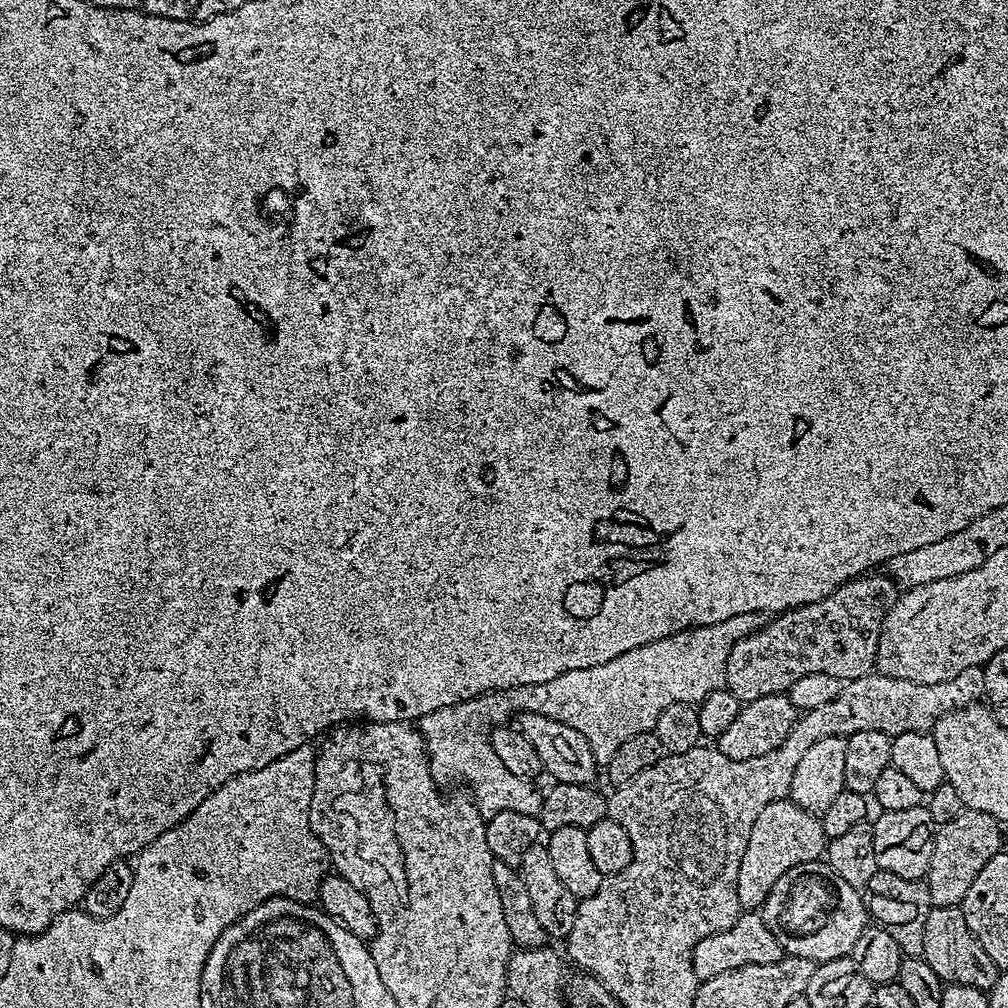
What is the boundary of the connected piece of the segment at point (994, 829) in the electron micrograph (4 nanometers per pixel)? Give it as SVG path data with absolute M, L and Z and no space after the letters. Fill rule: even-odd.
M965 808L958 818L937 827L926 877L933 908L954 908L964 901L966 890L970 890L974 878L978 878L982 866L1002 850L1000 828L1001 821L973 808Z

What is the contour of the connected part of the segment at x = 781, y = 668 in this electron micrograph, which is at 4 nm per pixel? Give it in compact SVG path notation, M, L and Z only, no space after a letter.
M865 574L848 580L826 598L779 613L754 634L734 642L734 650L730 650L730 658L726 658L724 671L724 684L732 691L734 698L747 702L754 698L779 696L787 693L788 688L798 682L798 678L806 678L806 674L831 674L842 682L873 675L882 622L898 595L896 583L891 576L876 575L880 574Z

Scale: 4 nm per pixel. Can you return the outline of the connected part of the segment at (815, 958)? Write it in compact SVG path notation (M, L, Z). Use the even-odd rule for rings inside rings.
M823 859L807 860L804 864L799 864L790 870L786 870L786 874L782 874L782 878L778 878L778 882L774 882L774 890L770 890L770 894L766 898L762 915L766 926L772 924L770 930L776 928L778 942L784 947L787 955L810 958L817 965L837 960L843 956L851 956L854 950L854 942L858 942L858 937L862 934L862 930L869 927L870 924L868 905L864 902L861 889L850 886L850 882L845 882L844 879L838 878L838 874L834 874L832 867ZM802 878L819 878L820 884L828 884L828 888L832 888L832 900L837 900L838 902L836 903L836 913L830 914L830 919L822 927L813 932L797 934L790 930L785 930L785 928L780 928L780 904L786 903L788 888L794 887L796 880L801 880Z

